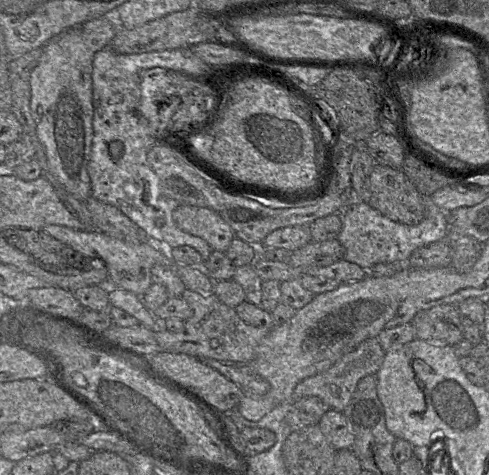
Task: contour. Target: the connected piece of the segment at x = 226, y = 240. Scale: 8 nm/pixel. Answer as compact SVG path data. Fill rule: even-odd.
M179 205L172 216L180 229L204 239L213 250L226 252L235 238L231 226L210 208Z

